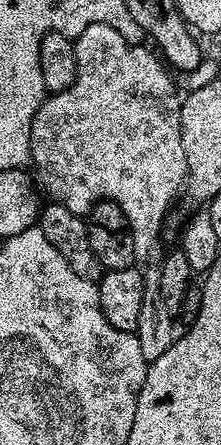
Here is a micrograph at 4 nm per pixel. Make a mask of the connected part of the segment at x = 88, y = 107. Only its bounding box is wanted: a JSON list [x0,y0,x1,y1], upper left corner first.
[30,22,187,257]

